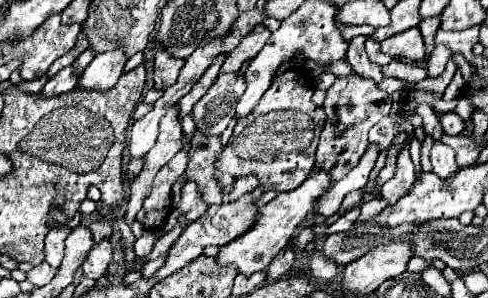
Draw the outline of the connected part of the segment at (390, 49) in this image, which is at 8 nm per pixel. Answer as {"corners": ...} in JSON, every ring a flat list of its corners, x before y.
{"corners":[[418,27,402,31,400,35,394,35,392,39,386,39,384,43,380,43,380,47,384,53,388,53,392,57,404,55,410,61,426,61,428,59,424,39,422,39,422,33]]}

